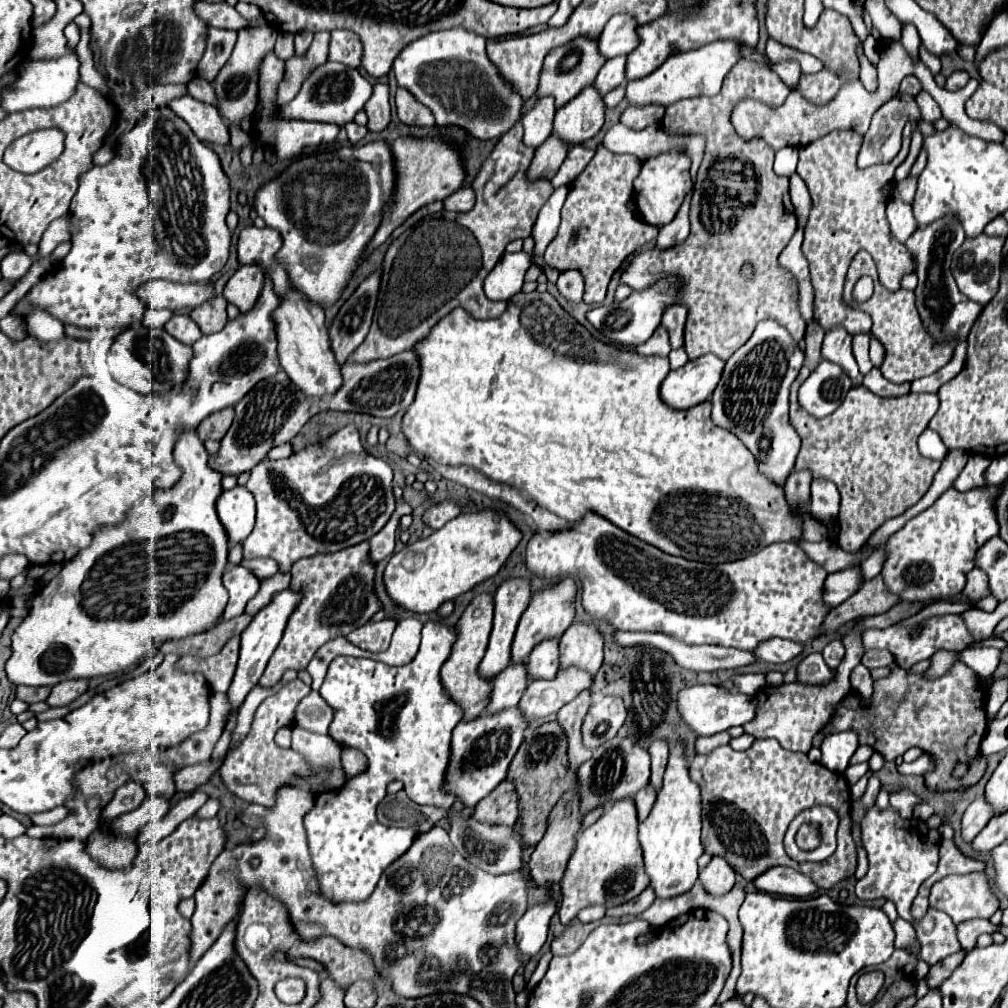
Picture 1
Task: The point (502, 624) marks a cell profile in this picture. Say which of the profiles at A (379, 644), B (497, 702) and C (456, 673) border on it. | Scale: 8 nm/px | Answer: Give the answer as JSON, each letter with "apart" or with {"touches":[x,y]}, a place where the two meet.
{"A":"apart","B":{"touches":[500,673]},"C":{"touches":[487,644]}}

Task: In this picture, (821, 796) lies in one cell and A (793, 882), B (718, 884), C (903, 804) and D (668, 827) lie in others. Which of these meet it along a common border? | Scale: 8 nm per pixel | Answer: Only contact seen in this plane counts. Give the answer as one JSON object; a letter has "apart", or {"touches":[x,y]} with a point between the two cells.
{"A":{"touches":[790,868]},"B":{"touches":[726,863]},"C":"apart","D":{"touches":[700,804]}}

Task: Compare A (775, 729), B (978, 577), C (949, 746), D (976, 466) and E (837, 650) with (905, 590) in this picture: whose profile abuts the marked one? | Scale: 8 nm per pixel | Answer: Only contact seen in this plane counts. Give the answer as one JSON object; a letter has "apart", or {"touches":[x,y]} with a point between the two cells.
{"A":{"touches":[909,602]},"B":{"touches":[965,582]},"C":"apart","D":{"touches":[968,489]},"E":"apart"}

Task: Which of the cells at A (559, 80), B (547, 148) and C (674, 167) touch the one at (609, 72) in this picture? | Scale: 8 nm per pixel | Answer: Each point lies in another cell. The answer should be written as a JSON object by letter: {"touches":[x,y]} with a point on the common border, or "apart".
{"A":{"touches":[598,71]},"B":"apart","C":"apart"}

